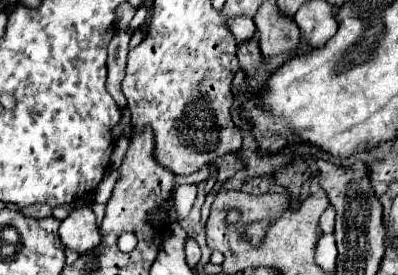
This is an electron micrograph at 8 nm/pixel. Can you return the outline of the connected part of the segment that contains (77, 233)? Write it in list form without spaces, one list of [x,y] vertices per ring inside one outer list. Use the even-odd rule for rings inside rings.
[[[91,206],[75,208],[65,220],[61,220],[59,236],[65,246],[77,250],[79,254],[95,248],[101,242],[101,236]]]

